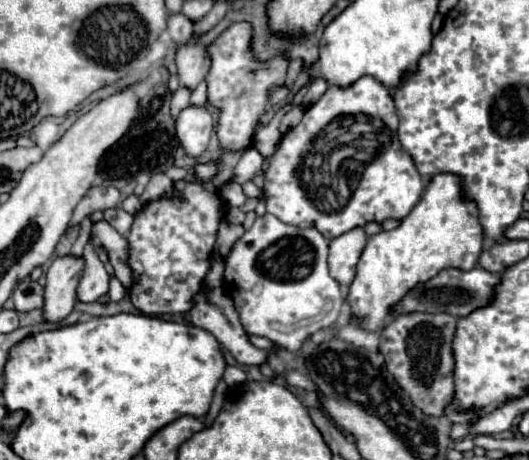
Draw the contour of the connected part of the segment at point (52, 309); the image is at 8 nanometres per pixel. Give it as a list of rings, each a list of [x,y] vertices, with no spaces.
[[[55,258],[51,268],[45,274],[45,306],[43,310],[43,322],[61,322],[69,316],[75,304],[75,290],[77,282],[81,278],[83,270],[83,258]]]

